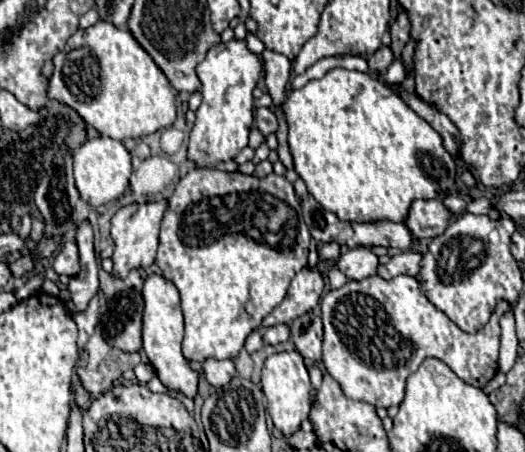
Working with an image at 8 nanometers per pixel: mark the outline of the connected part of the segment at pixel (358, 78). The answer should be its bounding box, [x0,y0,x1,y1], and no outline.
[281,68,457,222]

